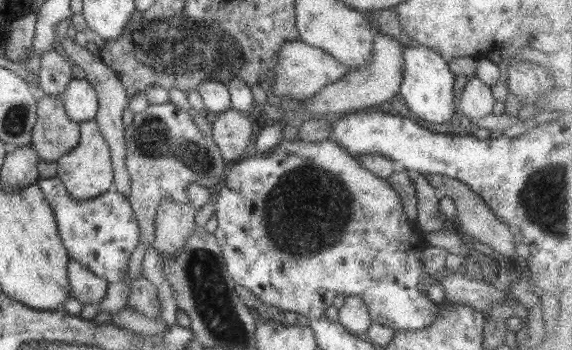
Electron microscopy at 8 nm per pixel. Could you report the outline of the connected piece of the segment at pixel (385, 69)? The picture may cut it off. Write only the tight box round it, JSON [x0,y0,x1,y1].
[292,32,402,117]

